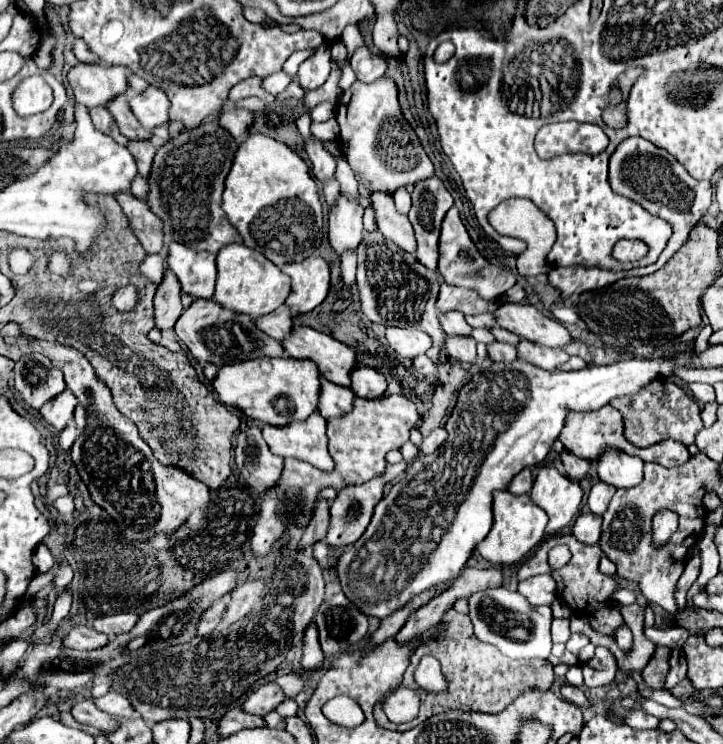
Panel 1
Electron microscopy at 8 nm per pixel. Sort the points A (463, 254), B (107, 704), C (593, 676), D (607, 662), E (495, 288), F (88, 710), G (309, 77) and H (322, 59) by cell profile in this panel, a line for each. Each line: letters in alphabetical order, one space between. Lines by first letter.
A E
B
C D
F
G H

